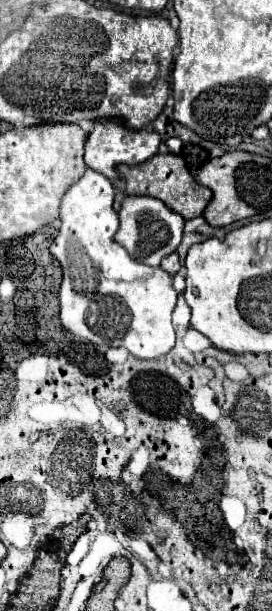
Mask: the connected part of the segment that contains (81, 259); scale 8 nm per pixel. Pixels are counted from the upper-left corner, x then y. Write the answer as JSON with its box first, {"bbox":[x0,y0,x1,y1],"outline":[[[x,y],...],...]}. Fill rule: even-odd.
{"bbox":[50,170,176,344],"outline":[[[86,170],[80,182],[72,184],[60,206],[60,232],[50,246],[50,252],[62,264],[62,286],[59,289],[60,320],[80,342],[104,344],[120,342],[132,326],[132,314],[156,318],[160,330],[174,330],[172,310],[176,306],[176,290],[172,276],[160,266],[146,266],[134,260],[124,246],[114,240],[120,228],[114,210],[114,186],[102,174]]]}

